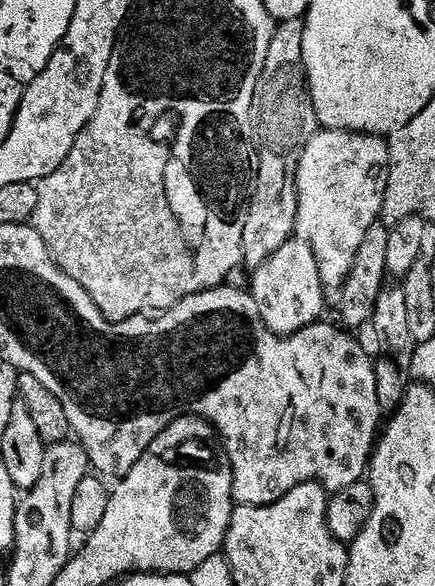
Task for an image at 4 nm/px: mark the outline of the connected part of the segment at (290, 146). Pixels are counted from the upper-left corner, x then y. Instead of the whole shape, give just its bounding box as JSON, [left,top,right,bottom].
[242,19,320,270]

